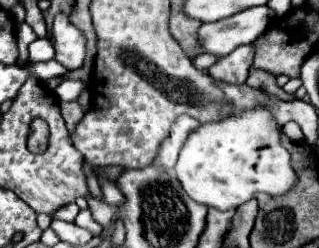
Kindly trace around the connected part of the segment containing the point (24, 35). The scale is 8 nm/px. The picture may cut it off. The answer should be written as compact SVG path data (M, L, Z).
M22 22L22 24L18 24L16 26L16 38L18 38L18 50L19 56L17 60L17 65L20 67L24 67L28 65L28 44L32 42L32 40L36 40L36 34L34 34L34 30L26 24L26 22Z

